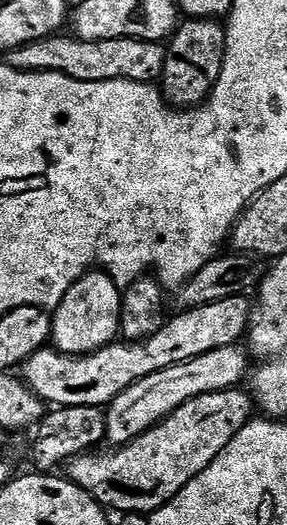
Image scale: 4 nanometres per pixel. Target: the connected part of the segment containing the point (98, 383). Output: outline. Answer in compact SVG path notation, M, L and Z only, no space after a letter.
M243 294L230 296L209 306L197 306L188 312L179 312L146 340L112 342L88 356L70 356L64 352L56 352L51 346L42 348L22 364L21 379L48 405L60 408L103 408L111 404L117 394L133 386L137 380L149 374L157 374L157 370L177 366L201 354L209 354L209 350L217 350L221 346L239 344L251 322L253 304L250 299L246 300L247 298Z

